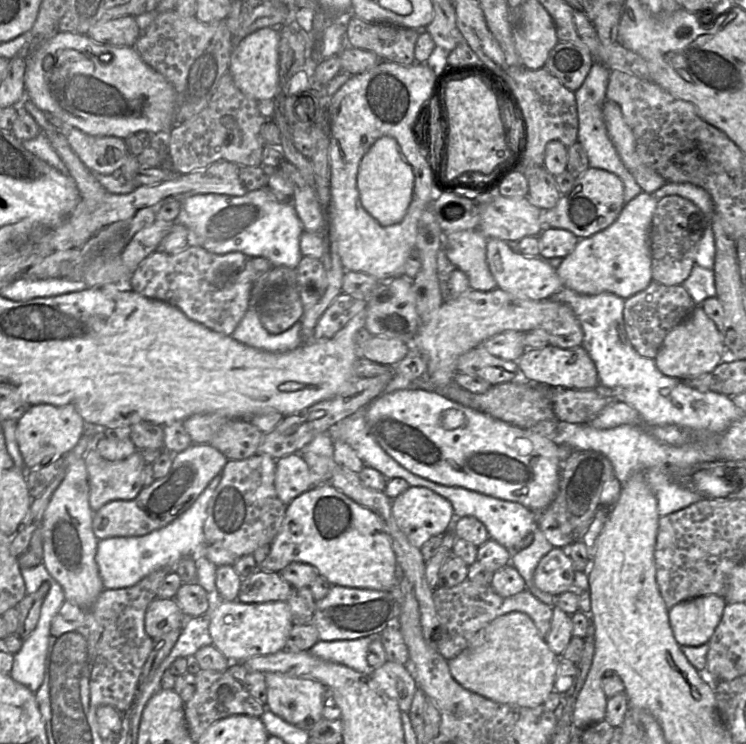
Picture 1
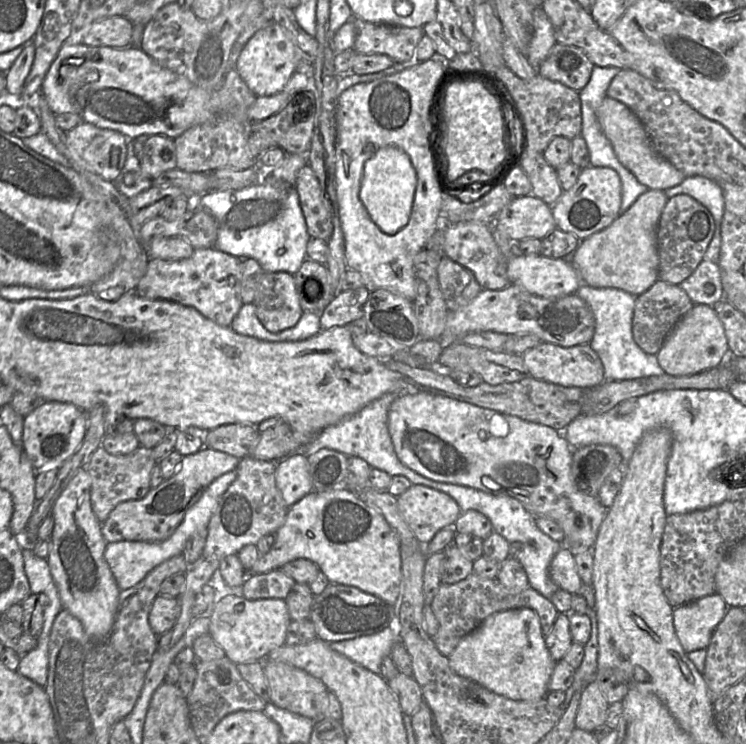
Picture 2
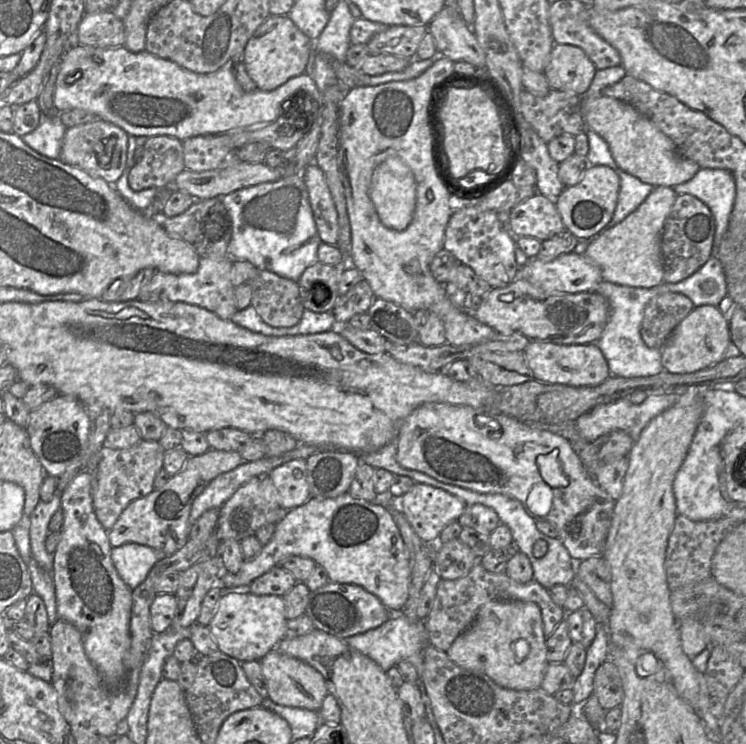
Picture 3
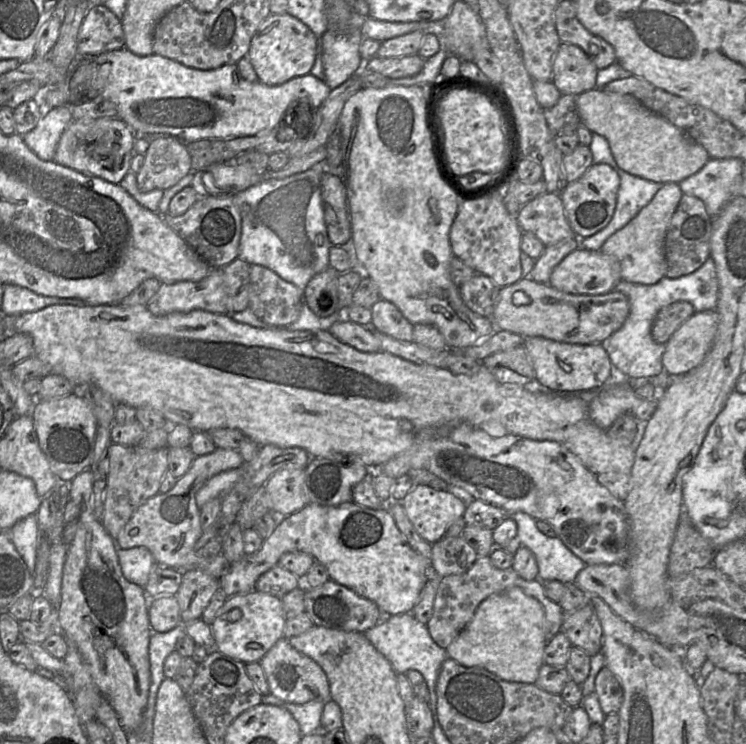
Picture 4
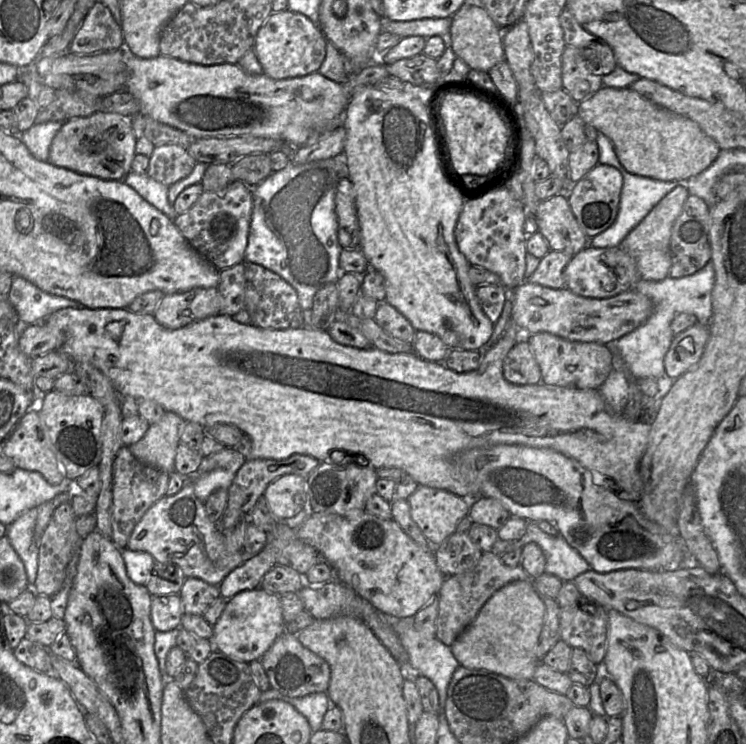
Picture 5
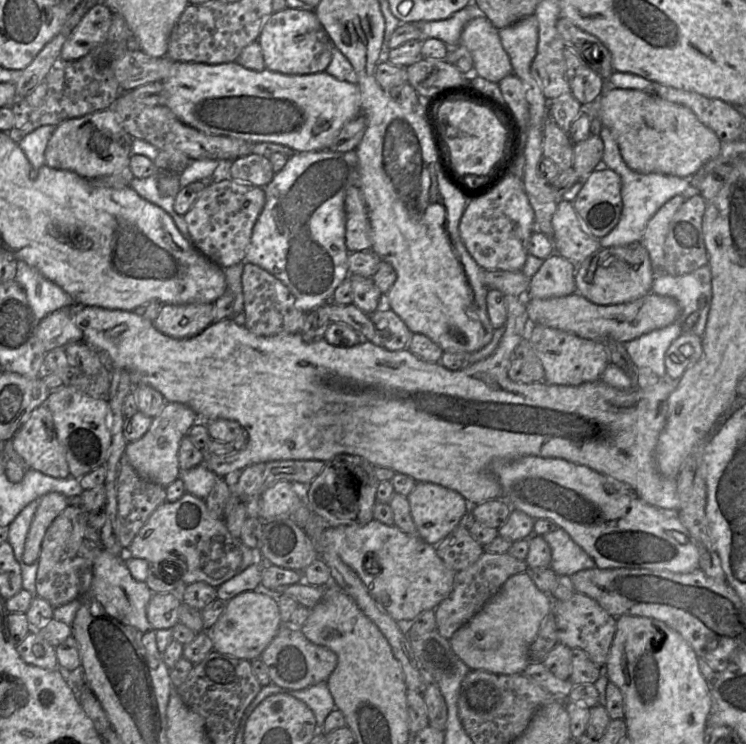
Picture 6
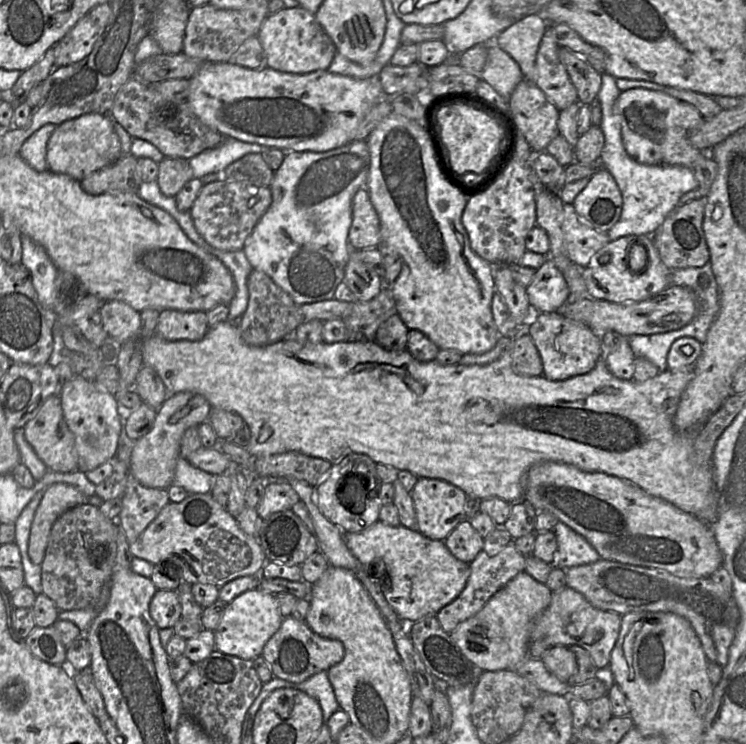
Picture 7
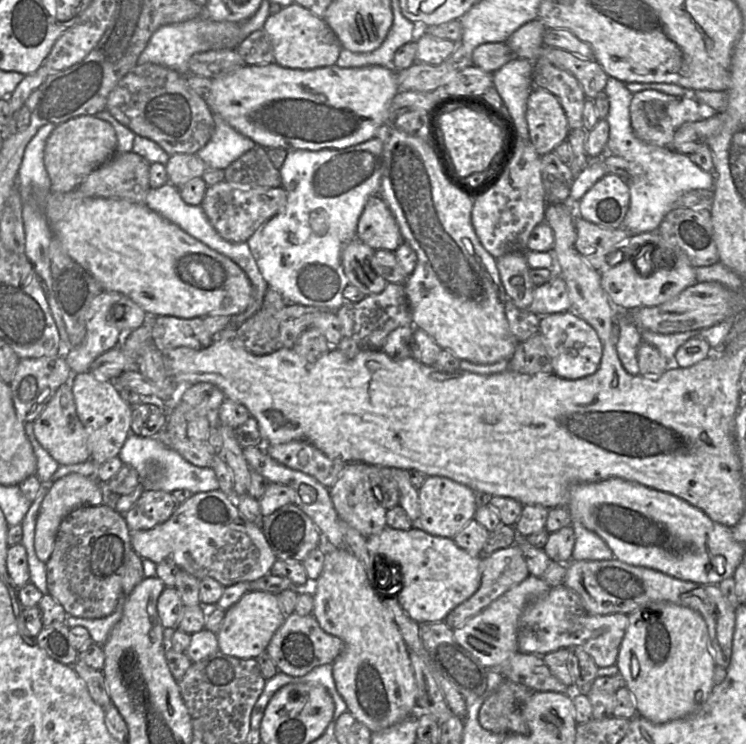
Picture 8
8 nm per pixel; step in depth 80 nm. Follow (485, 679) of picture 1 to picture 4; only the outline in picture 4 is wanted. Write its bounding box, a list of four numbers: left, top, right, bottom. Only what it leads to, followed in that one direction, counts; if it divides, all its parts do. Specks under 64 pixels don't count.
[446,587,547,684]

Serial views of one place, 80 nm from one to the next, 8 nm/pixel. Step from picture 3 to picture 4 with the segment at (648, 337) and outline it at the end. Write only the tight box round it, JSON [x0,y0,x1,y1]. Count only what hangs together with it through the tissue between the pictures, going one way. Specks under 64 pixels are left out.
[651,301,695,344]

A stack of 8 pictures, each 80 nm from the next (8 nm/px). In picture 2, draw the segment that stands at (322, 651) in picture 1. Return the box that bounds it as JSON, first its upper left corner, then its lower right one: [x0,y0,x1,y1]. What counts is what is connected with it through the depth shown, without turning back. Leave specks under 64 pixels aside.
[330,624,400,674]

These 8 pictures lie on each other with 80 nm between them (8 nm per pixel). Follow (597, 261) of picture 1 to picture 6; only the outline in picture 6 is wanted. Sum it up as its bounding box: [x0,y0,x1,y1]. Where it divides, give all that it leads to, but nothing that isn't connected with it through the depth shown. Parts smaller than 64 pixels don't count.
[640,194,684,274]

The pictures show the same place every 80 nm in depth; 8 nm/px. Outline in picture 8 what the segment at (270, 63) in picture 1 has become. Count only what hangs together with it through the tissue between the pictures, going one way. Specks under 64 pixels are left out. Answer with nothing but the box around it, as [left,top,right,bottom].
[263,3,343,69]

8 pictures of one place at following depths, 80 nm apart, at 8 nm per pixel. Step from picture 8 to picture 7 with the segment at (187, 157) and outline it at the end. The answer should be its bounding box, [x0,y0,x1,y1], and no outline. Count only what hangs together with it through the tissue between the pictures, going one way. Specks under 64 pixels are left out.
[156,158,193,196]

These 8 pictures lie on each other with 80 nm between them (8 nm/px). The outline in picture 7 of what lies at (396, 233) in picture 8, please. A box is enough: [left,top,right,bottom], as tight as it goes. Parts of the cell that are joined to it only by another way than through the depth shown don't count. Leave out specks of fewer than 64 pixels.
[348,188,381,251]

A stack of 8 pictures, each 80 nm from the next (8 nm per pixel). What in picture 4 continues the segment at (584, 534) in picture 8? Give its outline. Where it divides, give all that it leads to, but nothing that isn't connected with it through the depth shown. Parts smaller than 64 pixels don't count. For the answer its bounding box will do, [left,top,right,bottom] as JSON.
[511,512,587,584]

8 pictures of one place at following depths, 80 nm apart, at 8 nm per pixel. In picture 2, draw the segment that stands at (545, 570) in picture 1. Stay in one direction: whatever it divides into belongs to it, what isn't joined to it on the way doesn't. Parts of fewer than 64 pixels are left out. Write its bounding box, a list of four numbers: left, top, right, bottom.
[549,545,582,595]

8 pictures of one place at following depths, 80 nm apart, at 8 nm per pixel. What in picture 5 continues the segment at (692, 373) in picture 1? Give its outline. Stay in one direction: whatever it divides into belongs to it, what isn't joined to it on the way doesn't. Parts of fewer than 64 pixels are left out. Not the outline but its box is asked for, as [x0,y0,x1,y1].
[664,324,710,380]

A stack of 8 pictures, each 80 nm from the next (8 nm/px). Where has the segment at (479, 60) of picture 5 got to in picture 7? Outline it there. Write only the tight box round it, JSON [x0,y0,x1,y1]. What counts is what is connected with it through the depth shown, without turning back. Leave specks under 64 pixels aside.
[480,41,524,100]

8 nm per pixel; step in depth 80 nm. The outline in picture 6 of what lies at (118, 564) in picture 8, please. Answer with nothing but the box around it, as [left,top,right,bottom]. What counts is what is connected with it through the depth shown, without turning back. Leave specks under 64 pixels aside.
[35,499,104,608]

